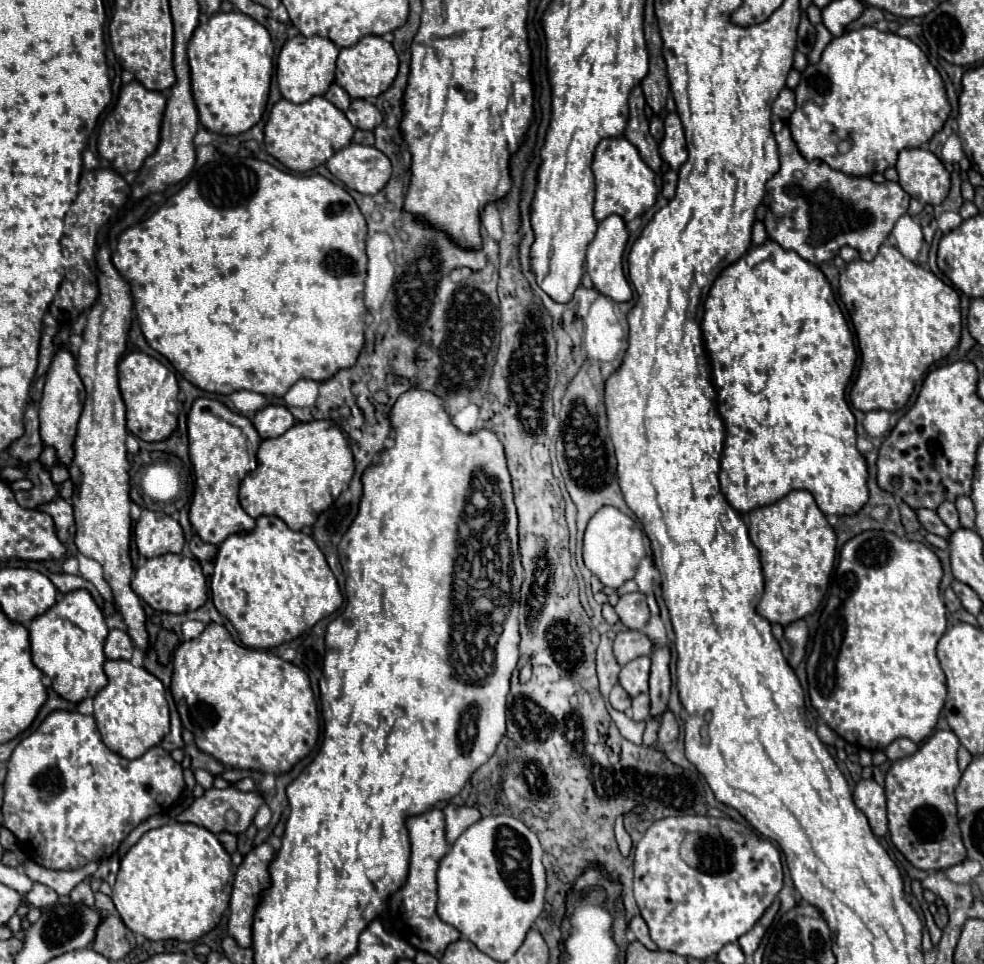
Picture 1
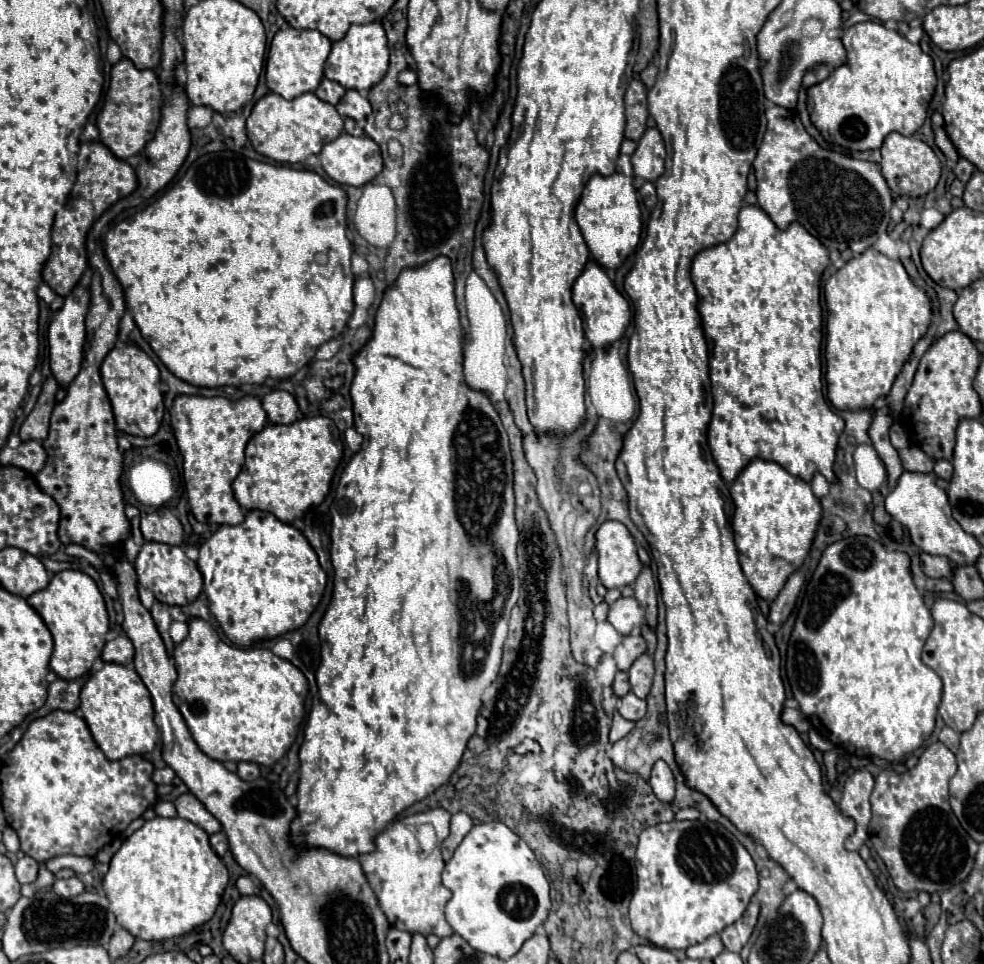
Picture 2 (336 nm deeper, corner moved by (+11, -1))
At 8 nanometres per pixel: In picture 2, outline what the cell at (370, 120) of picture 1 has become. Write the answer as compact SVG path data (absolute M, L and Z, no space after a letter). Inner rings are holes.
M346 90L346 94L340 98L336 110L340 112L342 118L354 118L354 120L362 120L372 114L370 102L358 90Z

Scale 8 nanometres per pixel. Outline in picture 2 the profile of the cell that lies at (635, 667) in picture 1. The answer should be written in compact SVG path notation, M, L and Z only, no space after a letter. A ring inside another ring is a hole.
M642 654L640 658L634 660L632 668L628 670L630 674L630 684L632 684L632 692L638 698L646 698L652 686L652 678L654 678L654 662L648 654Z

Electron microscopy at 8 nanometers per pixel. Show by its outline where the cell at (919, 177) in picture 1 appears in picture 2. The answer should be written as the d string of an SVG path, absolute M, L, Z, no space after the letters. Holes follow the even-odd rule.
M890 132L886 136L882 144L880 166L882 166L882 176L886 178L890 190L900 196L905 195L910 198L924 196L938 184L940 178L940 160L934 154L934 150L926 142L914 136L902 136L898 132Z

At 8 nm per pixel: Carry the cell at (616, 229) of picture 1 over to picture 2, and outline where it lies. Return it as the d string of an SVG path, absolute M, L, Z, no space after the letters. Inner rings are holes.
M596 262L586 264L582 276L576 280L576 284L572 288L572 300L578 308L586 338L590 340L592 348L608 348L610 344L614 344L616 340L620 340L624 336L626 326L630 324L630 304L612 286L604 268L600 268Z

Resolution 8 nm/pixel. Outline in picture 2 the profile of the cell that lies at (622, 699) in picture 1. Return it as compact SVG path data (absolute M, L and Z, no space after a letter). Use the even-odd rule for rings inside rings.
M618 672L612 684L612 690L616 696L626 696L630 692L630 682L628 682L628 672Z

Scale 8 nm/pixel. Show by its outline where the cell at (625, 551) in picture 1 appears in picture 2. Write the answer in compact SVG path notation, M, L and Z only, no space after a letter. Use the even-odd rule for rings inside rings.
M608 520L596 534L598 576L606 588L622 588L632 584L642 570L632 534L622 522Z

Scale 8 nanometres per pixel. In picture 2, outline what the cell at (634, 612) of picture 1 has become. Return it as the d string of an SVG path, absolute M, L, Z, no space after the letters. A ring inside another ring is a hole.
M618 598L608 612L608 622L616 628L618 634L628 636L646 622L644 608L638 604L636 598Z

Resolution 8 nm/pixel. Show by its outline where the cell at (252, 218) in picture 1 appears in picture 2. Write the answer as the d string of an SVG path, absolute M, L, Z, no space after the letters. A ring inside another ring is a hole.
M230 150L204 154L186 170L182 180L178 180L156 202L152 202L148 208L144 208L130 220L118 222L106 234L104 244L110 266L124 288L126 306L132 312L132 318L140 328L142 336L148 340L156 356L174 376L194 386L242 386L262 384L266 378L290 378L314 360L318 346L322 346L324 342L328 342L344 330L354 310L354 274L350 270L352 244L346 236L346 192L338 186L328 184L316 172L310 170L294 170L288 166L250 160Z

